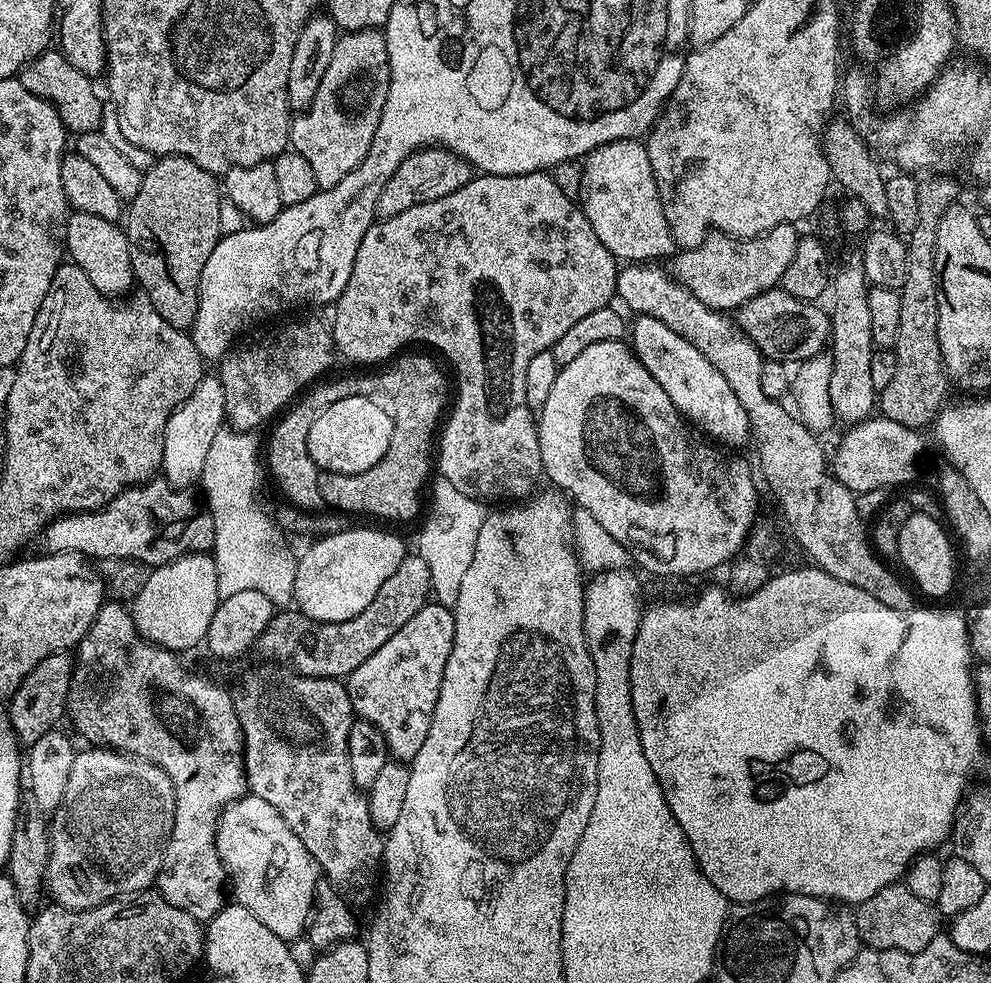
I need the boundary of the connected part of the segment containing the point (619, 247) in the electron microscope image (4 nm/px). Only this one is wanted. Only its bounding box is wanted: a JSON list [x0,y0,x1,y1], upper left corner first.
[580,139,677,262]

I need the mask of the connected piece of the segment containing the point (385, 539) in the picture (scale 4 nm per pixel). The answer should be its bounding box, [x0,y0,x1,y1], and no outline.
[294,526,406,622]

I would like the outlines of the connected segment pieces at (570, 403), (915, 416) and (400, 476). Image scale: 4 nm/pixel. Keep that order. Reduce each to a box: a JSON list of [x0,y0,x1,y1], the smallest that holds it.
[[536,340,758,576],[878,178,957,430],[318,354,450,522]]

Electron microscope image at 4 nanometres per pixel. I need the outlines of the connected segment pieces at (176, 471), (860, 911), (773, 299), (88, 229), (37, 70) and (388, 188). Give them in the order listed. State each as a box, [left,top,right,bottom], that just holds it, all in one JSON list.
[[162,374,226,490],[855,882,942,952],[734,286,830,362],[64,211,133,298],[18,50,103,134],[376,148,474,220]]

